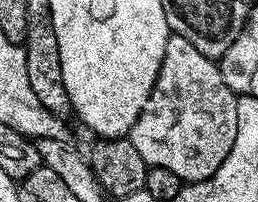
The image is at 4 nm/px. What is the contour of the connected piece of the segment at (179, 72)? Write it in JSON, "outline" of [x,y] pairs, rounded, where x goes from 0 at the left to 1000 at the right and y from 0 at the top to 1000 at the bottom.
{"outline":[[[663,173],[609,406],[539,589],[500,634],[492,693],[554,767],[566,817],[647,827],[717,906],[795,896],[849,847],[911,708],[926,629],[919,490],[922,465],[864,411],[857,327],[829,287],[740,233],[725,193]]]}

